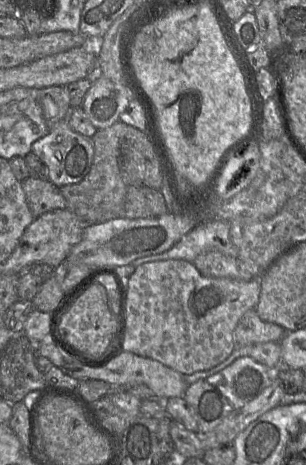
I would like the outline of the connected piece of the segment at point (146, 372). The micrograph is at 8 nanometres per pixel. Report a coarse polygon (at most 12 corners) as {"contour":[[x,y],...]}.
{"contour":[[48,338],[36,350],[78,380],[146,384],[155,398],[183,397],[183,375],[123,350],[103,366],[81,363]]}

